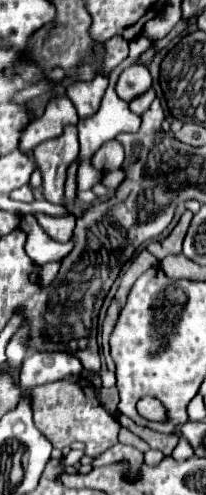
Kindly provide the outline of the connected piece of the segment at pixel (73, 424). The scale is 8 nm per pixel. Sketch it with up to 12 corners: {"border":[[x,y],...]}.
{"border":[[82,377],[30,389],[34,423],[56,449],[88,457],[118,443],[118,419]]}

